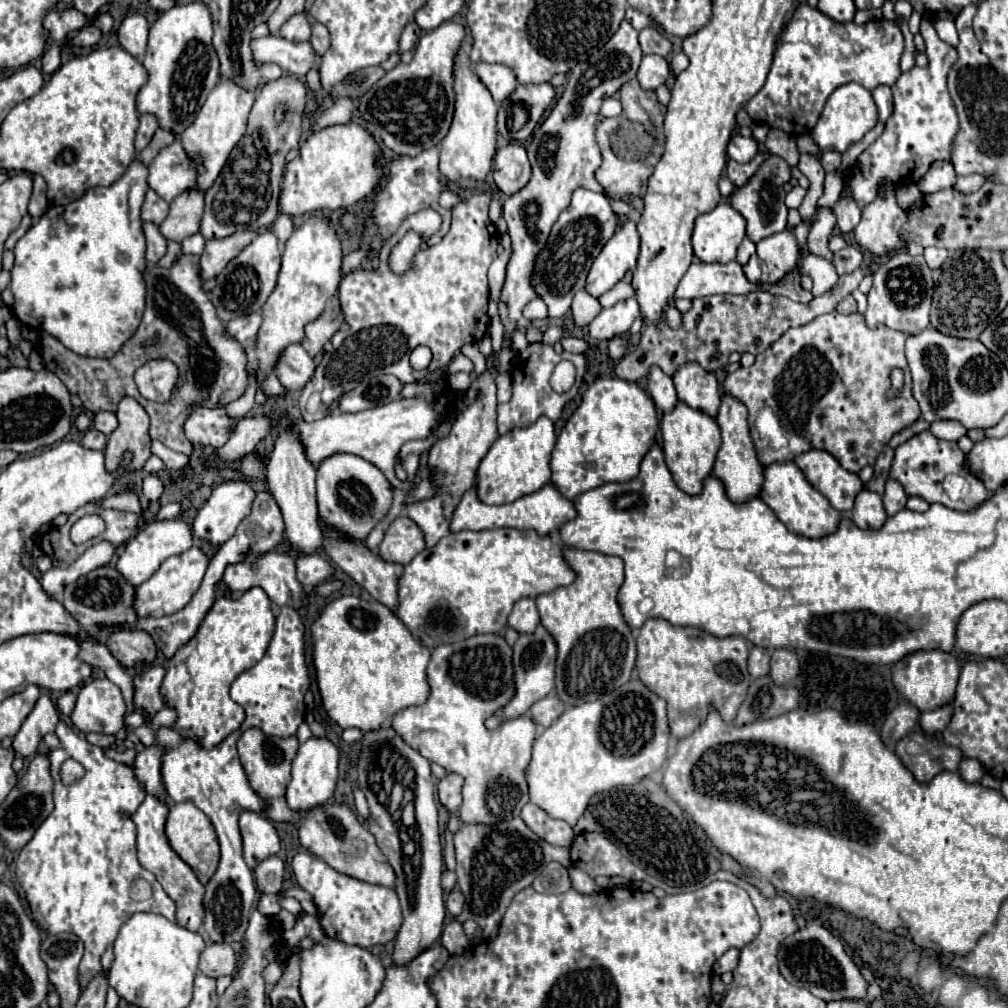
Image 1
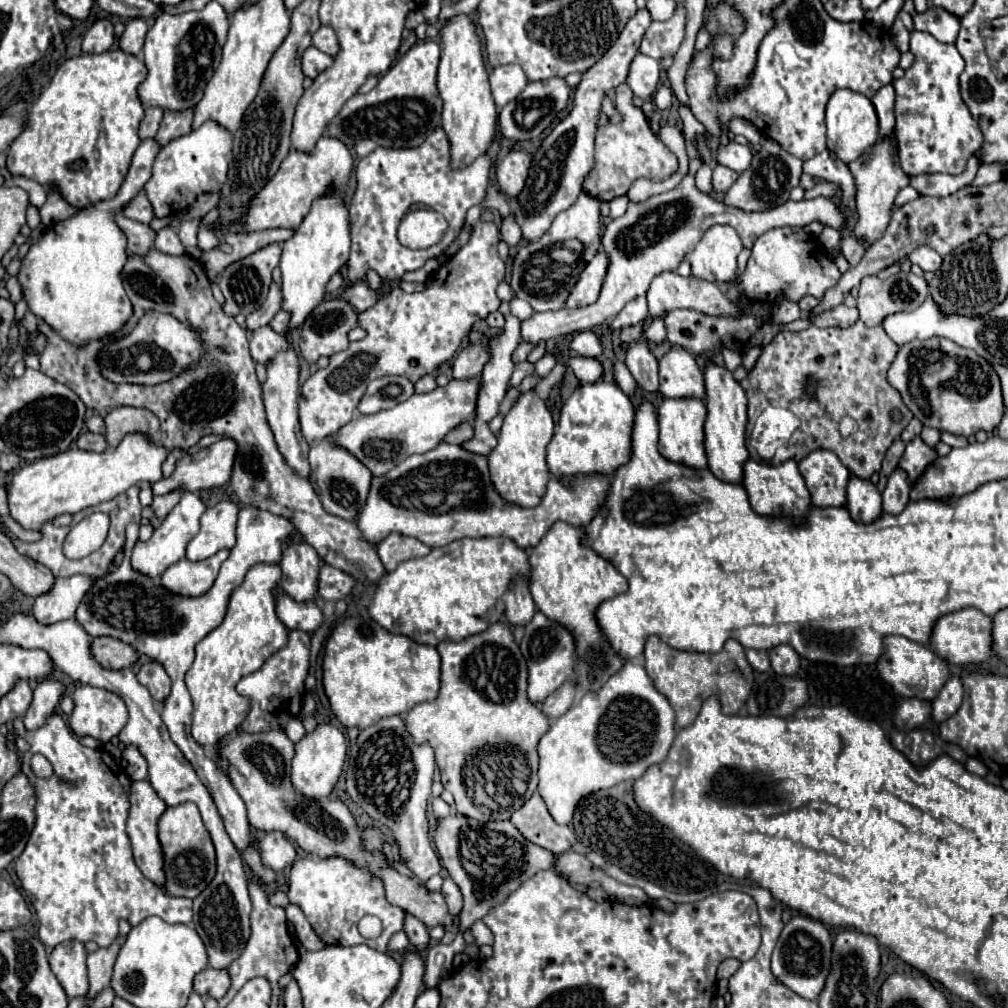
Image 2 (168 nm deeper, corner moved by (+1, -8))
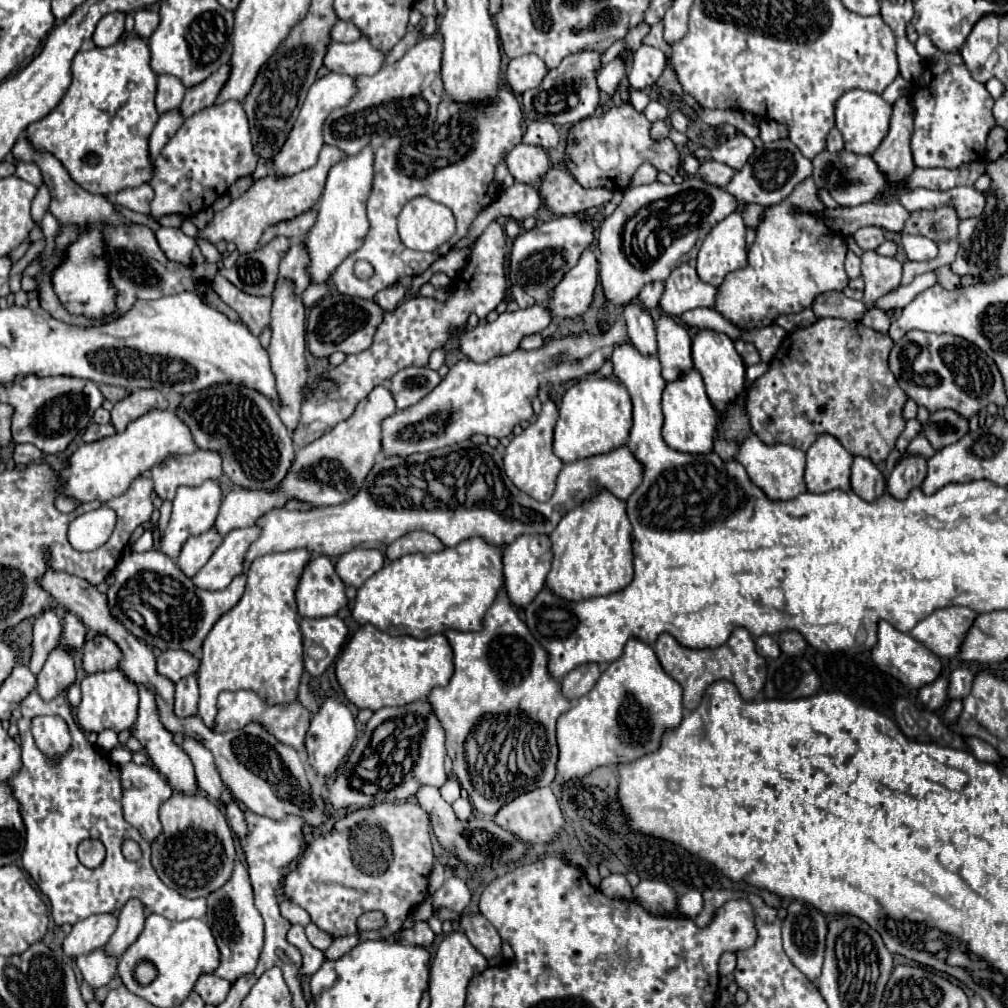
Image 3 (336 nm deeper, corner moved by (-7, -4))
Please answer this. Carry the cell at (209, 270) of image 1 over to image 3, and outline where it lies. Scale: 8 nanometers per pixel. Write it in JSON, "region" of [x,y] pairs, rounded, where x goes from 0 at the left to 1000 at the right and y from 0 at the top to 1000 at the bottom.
{"region":[[[309,207],[309,209],[297,213],[297,215],[289,217],[289,219],[279,219],[279,221],[275,221],[275,223],[263,227],[263,231],[261,231],[259,239],[257,239],[257,245],[263,245],[263,243],[265,243],[269,237],[273,237],[275,233],[283,233],[283,235],[287,235],[289,239],[301,239],[303,231],[311,225],[313,217],[314,217],[314,209]]]}

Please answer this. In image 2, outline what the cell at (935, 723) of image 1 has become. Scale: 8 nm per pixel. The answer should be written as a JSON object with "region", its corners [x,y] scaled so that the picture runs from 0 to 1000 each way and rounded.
{"region":[[[943,672],[936,684],[932,686],[932,689],[926,693],[926,713],[930,717],[941,713],[953,699],[955,695],[955,678],[951,672]]]}

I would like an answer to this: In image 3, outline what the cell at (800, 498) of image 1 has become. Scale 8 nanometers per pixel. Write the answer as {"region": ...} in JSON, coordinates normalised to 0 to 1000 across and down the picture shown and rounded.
{"region":[[[749,432],[739,434],[735,439],[735,445],[731,449],[731,457],[739,461],[739,467],[743,469],[743,475],[765,495],[765,497],[783,497],[795,489],[801,487],[799,481],[799,449],[795,445],[789,445],[785,441],[757,441]]]}

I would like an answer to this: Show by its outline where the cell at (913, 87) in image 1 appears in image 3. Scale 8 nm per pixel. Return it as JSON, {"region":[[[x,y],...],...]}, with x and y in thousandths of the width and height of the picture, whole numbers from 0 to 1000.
{"region":[[[914,35],[908,47],[910,53],[918,59],[916,74],[906,80],[904,92],[904,100],[908,106],[904,152],[908,164],[949,168],[955,162],[975,158],[979,134],[987,124],[983,114],[987,98],[981,94],[975,82],[965,80],[951,51],[934,51],[920,35]]]}

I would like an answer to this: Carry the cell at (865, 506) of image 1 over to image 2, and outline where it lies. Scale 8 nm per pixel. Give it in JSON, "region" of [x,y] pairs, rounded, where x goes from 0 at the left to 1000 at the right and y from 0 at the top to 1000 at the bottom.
{"region":[[[844,471],[840,479],[840,505],[848,517],[868,517],[874,511],[874,489],[864,477]]]}

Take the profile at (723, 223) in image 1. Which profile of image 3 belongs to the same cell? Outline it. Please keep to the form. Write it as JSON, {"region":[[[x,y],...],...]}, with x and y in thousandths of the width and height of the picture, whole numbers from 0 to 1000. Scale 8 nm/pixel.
{"region":[[[725,211],[697,237],[691,255],[691,271],[699,281],[713,285],[723,271],[737,267],[739,263],[739,221],[733,211]]]}

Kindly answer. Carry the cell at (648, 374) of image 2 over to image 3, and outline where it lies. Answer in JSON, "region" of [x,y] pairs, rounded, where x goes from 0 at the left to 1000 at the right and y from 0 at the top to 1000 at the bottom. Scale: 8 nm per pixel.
{"region":[[[626,301],[618,309],[618,316],[622,320],[626,342],[640,354],[652,352],[652,328],[644,309],[632,301]]]}

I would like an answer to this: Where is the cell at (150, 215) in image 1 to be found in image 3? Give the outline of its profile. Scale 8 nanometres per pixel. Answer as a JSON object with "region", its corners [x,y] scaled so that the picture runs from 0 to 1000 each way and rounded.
{"region":[[[146,182],[140,186],[134,186],[134,188],[122,188],[114,193],[114,201],[130,207],[134,211],[142,211],[142,213],[150,211],[150,207],[148,207],[150,197],[152,197],[152,188]]]}

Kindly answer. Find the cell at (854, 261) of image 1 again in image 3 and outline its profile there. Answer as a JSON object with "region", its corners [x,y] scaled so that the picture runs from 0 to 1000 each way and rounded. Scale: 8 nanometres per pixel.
{"region":[[[868,223],[850,227],[850,231],[846,231],[846,235],[848,235],[850,243],[852,243],[856,249],[866,249],[866,247],[870,247],[870,245],[878,239],[876,227],[874,227],[874,225],[868,225]]]}

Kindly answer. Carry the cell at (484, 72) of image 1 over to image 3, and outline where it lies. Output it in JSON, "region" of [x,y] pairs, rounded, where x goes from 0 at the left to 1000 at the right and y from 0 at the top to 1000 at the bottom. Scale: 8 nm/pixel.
{"region":[[[525,53],[525,55],[519,55],[519,57],[505,61],[503,84],[507,86],[507,90],[511,94],[517,94],[525,88],[531,88],[539,80],[541,72],[543,72],[541,63],[533,55]]]}

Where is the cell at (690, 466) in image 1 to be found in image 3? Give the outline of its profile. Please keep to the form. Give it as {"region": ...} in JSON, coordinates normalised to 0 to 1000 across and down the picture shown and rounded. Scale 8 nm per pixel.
{"region":[[[688,366],[686,370],[678,372],[676,376],[662,380],[658,388],[658,412],[660,412],[660,422],[658,422],[658,436],[660,439],[678,449],[705,449],[707,447],[707,434],[709,434],[709,424],[711,424],[711,410],[699,390],[699,382],[695,372]]]}

